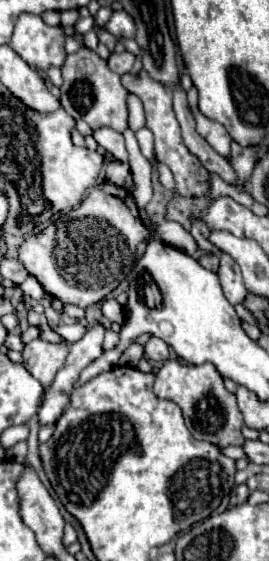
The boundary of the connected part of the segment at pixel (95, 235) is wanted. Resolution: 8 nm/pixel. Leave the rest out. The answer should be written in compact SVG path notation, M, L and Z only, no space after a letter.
M102 182L68 216L28 236L18 248L18 262L50 296L64 304L88 308L106 298L128 276L136 260L136 246L146 238L148 230L140 220L132 194L120 186Z

